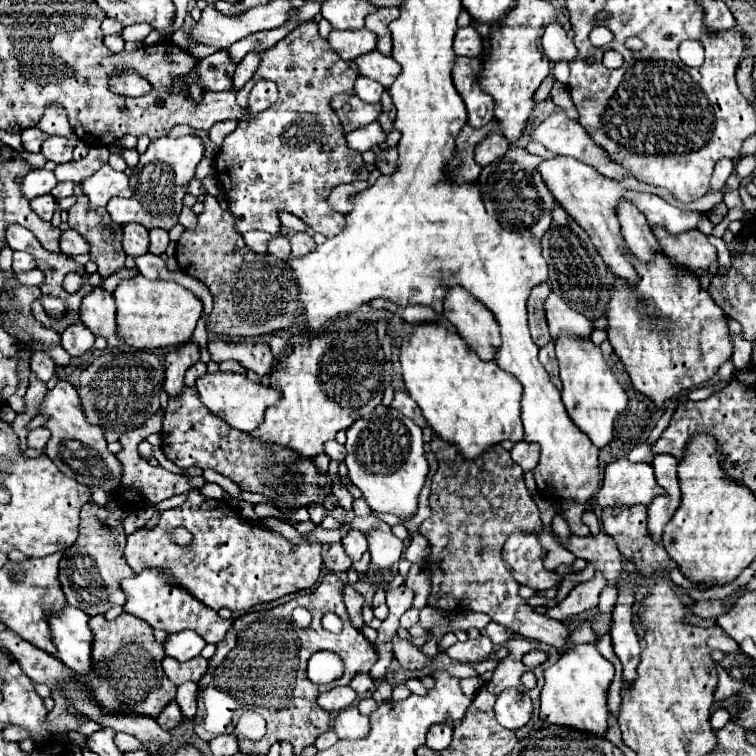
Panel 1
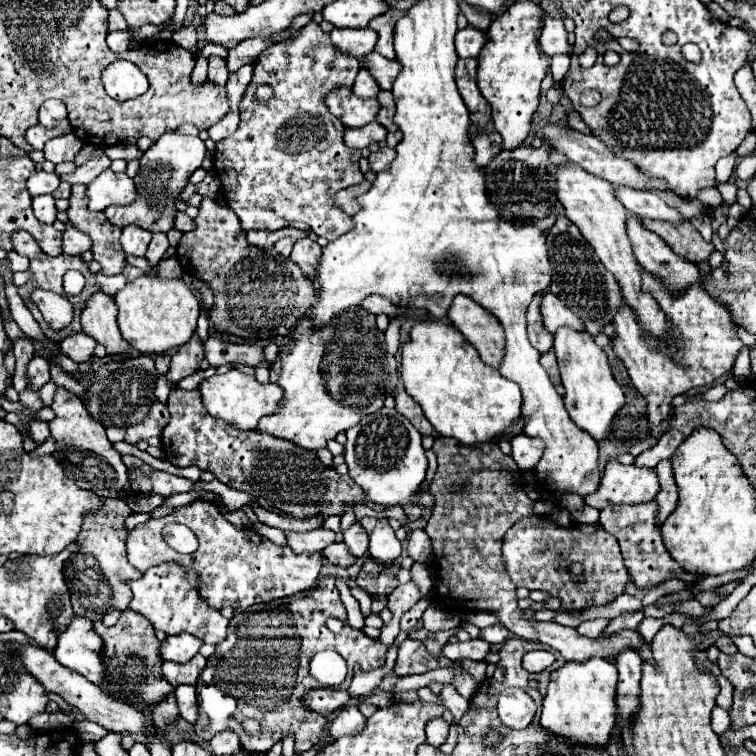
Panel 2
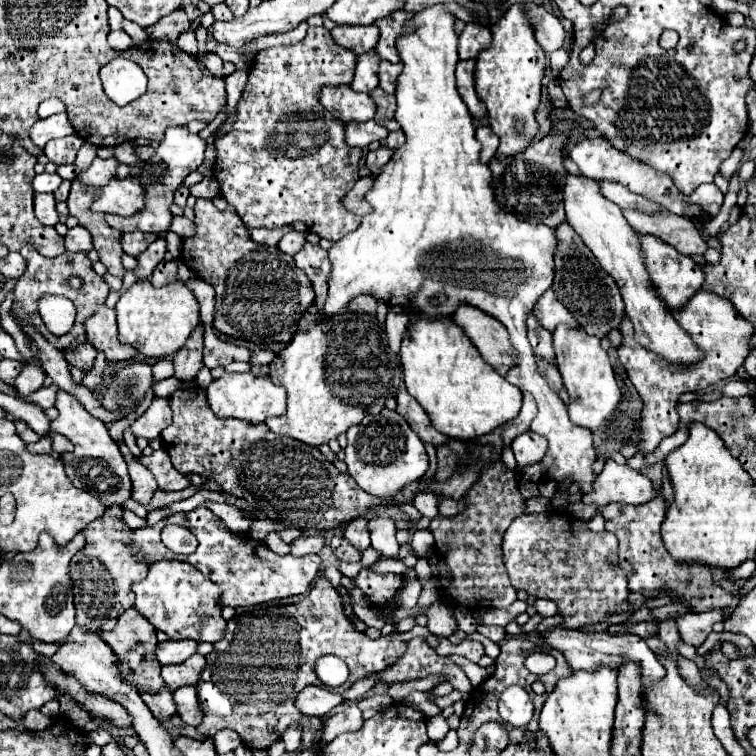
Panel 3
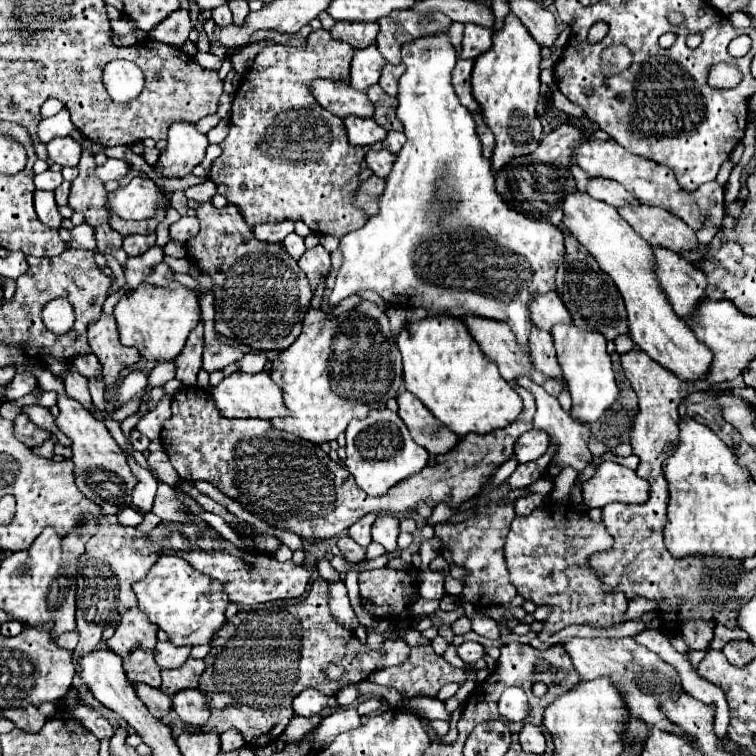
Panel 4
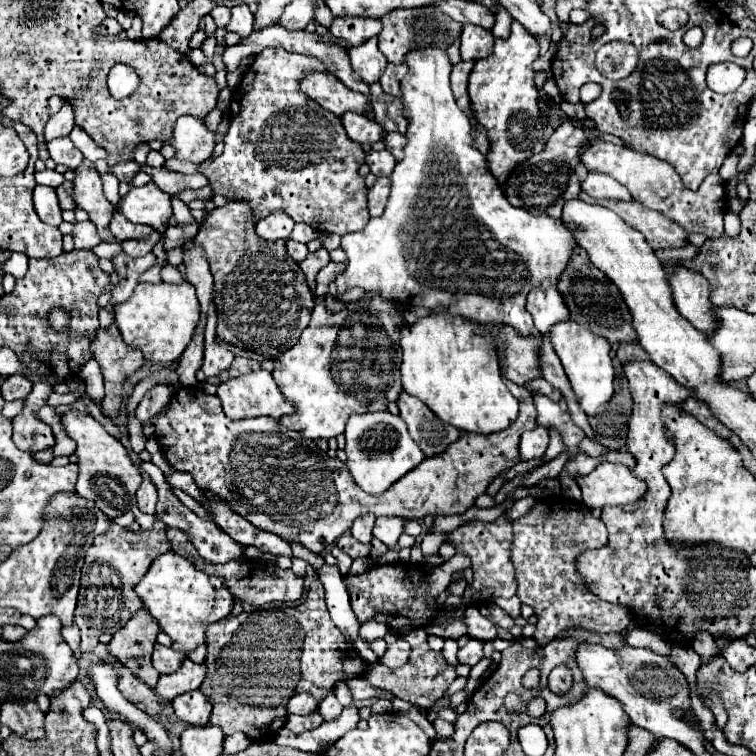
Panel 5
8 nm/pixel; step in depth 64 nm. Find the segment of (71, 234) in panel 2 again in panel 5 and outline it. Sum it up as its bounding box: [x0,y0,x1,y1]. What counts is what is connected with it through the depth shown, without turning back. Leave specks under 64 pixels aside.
[72,222,102,250]

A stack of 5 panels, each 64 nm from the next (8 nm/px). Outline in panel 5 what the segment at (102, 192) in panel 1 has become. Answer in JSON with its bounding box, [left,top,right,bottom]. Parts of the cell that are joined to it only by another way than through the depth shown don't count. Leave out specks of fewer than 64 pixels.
[118,182,172,232]

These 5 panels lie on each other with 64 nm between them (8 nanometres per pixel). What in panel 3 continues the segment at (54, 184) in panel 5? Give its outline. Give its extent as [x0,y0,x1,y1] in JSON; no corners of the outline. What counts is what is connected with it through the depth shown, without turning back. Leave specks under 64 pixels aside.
[32,172,62,192]

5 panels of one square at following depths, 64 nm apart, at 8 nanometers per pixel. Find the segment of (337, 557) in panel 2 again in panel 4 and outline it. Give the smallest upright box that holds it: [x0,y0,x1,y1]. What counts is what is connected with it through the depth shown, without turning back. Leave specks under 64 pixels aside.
[336,536,366,562]

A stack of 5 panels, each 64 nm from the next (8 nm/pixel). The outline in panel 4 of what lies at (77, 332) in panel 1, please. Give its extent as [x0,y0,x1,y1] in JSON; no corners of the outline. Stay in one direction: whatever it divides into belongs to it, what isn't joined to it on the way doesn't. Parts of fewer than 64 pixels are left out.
[72,354,100,378]

